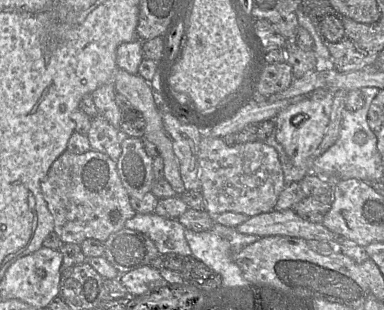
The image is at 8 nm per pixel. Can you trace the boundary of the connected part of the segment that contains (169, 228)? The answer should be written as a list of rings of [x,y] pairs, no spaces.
[[[136,213],[125,222],[124,227],[147,235],[161,255],[175,253],[183,257],[192,256],[184,235],[185,227],[178,219],[165,218],[156,213]]]

